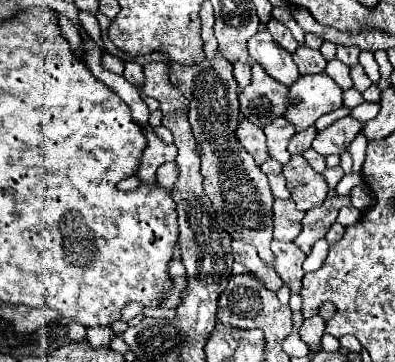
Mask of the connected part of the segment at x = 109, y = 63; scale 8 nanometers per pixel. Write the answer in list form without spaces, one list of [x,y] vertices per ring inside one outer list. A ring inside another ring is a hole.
[[[103,53],[103,57],[101,57],[101,65],[103,65],[107,71],[111,71],[111,73],[117,73],[117,75],[123,73],[123,61],[121,61],[119,57],[109,55],[109,53]]]

